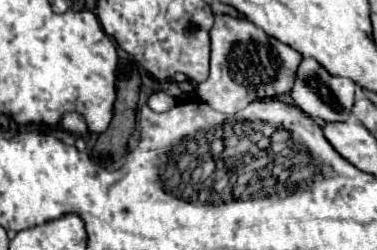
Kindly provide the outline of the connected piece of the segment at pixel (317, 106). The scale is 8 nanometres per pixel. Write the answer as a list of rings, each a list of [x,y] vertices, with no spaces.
[[[305,58],[297,70],[297,80],[295,80],[291,98],[311,118],[321,118],[325,122],[345,122],[349,120],[351,108],[355,102],[355,82],[351,82],[349,78],[331,76],[315,60]]]

